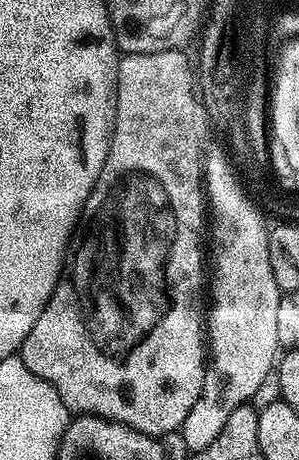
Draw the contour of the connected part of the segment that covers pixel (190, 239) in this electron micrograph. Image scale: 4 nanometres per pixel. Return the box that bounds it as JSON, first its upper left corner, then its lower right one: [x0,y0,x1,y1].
[20,51,208,437]

